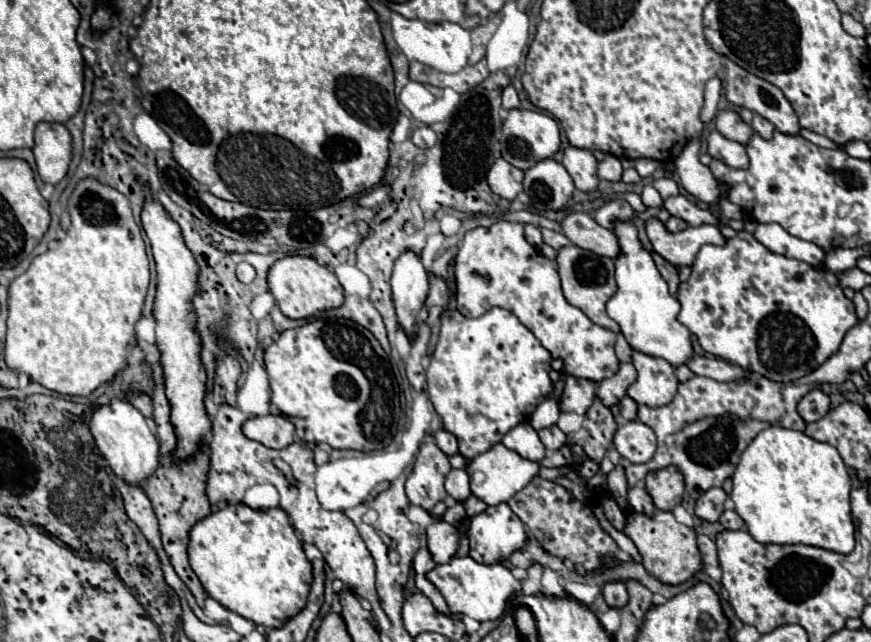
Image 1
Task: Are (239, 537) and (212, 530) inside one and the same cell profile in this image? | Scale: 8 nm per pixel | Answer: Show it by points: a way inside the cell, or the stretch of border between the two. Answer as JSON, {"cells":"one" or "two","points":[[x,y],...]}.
{"cells":"one","points":[[225,537]]}

